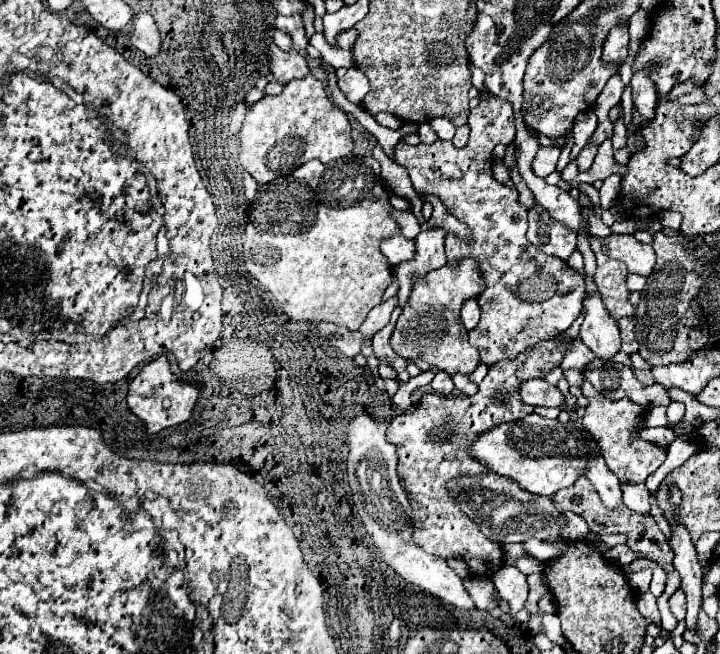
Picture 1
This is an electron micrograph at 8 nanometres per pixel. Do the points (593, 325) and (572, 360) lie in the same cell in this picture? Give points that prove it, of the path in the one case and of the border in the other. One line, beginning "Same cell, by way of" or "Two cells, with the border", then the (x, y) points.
Two cells, with the border (578, 338), (580, 338), (580, 340), (587, 347), (589, 347), (589, 349), (591, 349), (593, 353), (596, 353), (598, 358)

